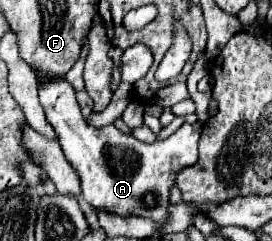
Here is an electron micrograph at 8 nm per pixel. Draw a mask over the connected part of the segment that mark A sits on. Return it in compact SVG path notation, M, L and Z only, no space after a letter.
M38 71L34 73L38 79L40 105L44 107L46 119L60 139L64 157L82 181L82 197L92 207L108 209L118 215L148 217L156 223L168 221L170 189L176 183L180 169L198 161L198 139L202 125L184 123L174 135L154 143L142 143L114 125L96 129L82 117L74 87L66 81L66 77L44 77Z

